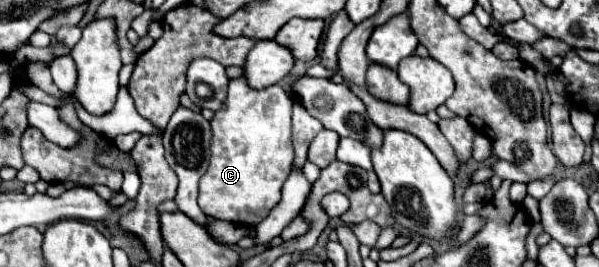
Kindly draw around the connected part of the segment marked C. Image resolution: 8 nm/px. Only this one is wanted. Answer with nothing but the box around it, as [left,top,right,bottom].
[198,76,292,226]

